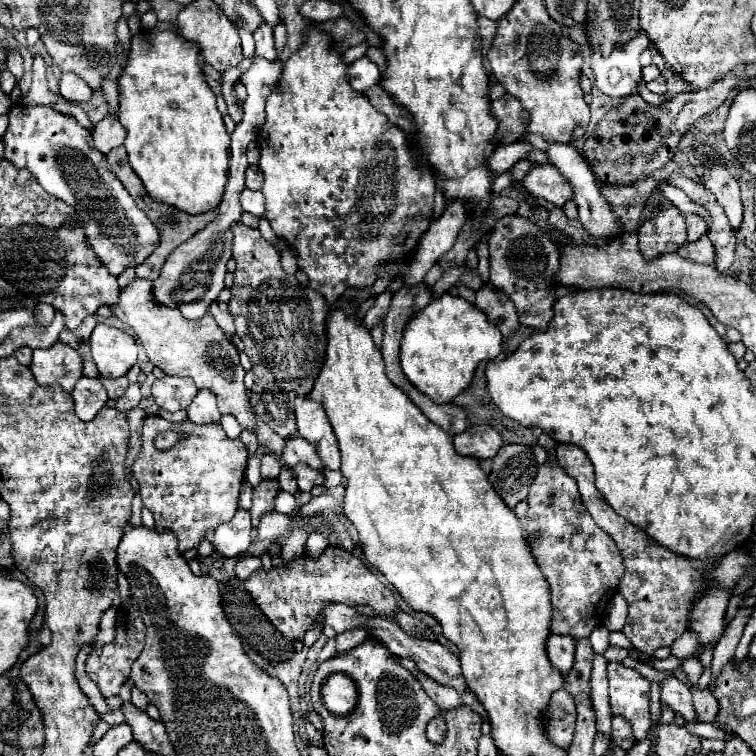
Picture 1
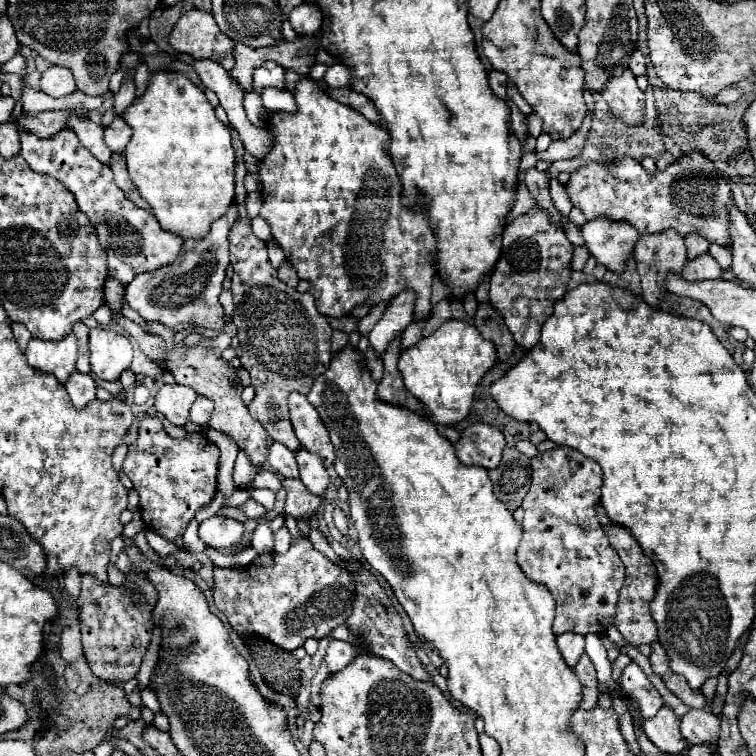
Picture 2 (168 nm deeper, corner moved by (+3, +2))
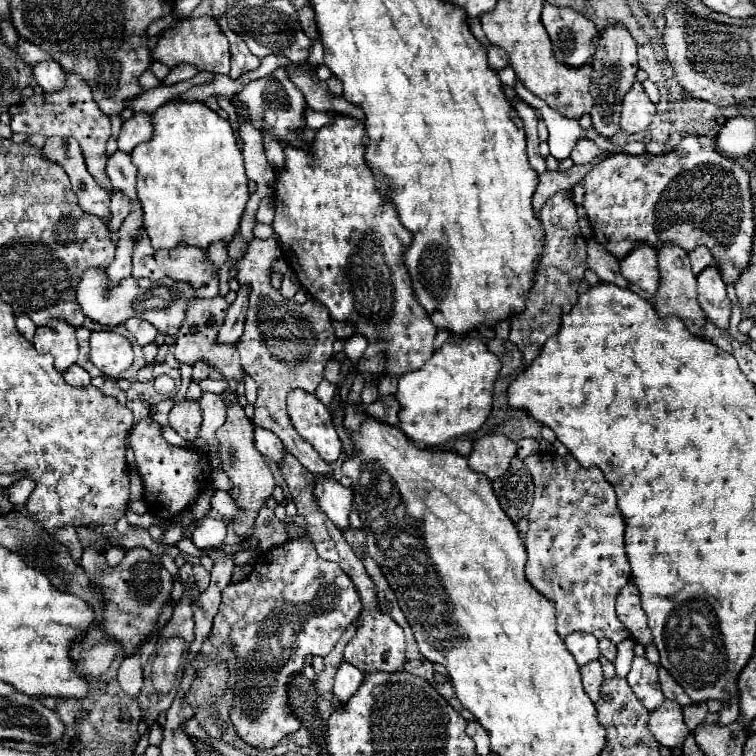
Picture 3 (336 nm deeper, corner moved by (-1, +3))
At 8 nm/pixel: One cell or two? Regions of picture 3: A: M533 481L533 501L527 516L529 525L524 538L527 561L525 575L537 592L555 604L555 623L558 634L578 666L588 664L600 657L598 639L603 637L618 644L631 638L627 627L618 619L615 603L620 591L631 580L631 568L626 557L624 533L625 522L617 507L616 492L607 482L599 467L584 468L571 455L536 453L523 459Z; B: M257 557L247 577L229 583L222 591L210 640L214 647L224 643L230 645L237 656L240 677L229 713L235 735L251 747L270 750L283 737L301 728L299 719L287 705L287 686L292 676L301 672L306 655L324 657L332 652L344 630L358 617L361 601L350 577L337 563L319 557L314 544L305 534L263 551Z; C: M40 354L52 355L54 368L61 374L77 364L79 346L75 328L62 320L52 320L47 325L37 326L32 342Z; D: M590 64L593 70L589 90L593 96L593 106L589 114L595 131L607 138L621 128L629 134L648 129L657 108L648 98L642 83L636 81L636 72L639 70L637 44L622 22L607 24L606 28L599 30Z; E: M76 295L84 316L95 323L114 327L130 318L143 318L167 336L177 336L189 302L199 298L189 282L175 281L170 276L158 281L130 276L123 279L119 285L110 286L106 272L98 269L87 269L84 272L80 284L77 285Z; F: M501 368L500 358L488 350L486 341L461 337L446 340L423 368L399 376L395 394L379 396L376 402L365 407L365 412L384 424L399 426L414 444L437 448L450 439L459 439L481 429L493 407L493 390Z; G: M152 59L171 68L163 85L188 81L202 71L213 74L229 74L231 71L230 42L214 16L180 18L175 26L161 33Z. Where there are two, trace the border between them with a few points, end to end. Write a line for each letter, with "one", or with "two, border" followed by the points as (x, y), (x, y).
A: two, border (563, 638), (567, 634), (581, 630), (593, 635), (597, 639)
B: one
C: one
D: two, border (636, 81), (621, 100), (618, 120), (618, 124), (621, 127)
E: one
F: two, border (395, 394), (395, 399), (399, 404), (399, 425)
G: two, border (171, 68), (180, 62), (188, 62), (201, 71)

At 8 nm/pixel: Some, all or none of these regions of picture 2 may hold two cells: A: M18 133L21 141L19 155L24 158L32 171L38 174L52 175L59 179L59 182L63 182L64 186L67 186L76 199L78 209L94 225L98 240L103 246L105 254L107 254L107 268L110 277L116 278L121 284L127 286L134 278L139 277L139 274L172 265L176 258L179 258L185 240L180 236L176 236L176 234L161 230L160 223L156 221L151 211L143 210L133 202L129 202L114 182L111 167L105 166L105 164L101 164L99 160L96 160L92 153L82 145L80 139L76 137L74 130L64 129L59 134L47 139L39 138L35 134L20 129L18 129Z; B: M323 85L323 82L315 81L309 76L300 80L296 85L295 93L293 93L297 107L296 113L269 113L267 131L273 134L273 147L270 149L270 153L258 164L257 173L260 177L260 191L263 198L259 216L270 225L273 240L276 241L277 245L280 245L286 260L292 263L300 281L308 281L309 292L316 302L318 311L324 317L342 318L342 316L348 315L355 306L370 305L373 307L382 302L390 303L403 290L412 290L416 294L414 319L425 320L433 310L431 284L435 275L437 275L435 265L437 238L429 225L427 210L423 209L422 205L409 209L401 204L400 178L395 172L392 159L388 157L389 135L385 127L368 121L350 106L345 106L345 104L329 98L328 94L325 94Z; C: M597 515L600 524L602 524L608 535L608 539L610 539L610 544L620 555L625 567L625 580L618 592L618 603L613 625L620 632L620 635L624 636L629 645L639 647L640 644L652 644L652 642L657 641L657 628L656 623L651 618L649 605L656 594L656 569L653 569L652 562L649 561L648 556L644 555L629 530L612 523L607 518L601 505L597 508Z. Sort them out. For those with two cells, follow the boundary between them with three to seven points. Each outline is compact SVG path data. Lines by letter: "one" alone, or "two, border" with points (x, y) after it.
A: one
B: one
C: one

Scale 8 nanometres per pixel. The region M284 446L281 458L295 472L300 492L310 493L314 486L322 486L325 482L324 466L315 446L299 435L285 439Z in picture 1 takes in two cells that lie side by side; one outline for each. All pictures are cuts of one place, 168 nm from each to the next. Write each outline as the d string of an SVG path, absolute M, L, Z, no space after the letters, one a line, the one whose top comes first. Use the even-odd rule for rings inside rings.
M293 435L291 438L285 439L284 446L281 458L289 468L292 469L302 463L315 469L324 468L315 446L303 439L302 436Z
M302 463L293 467L292 470L295 472L300 492L310 493L314 486L322 486L325 482L323 469L311 468L311 466Z

